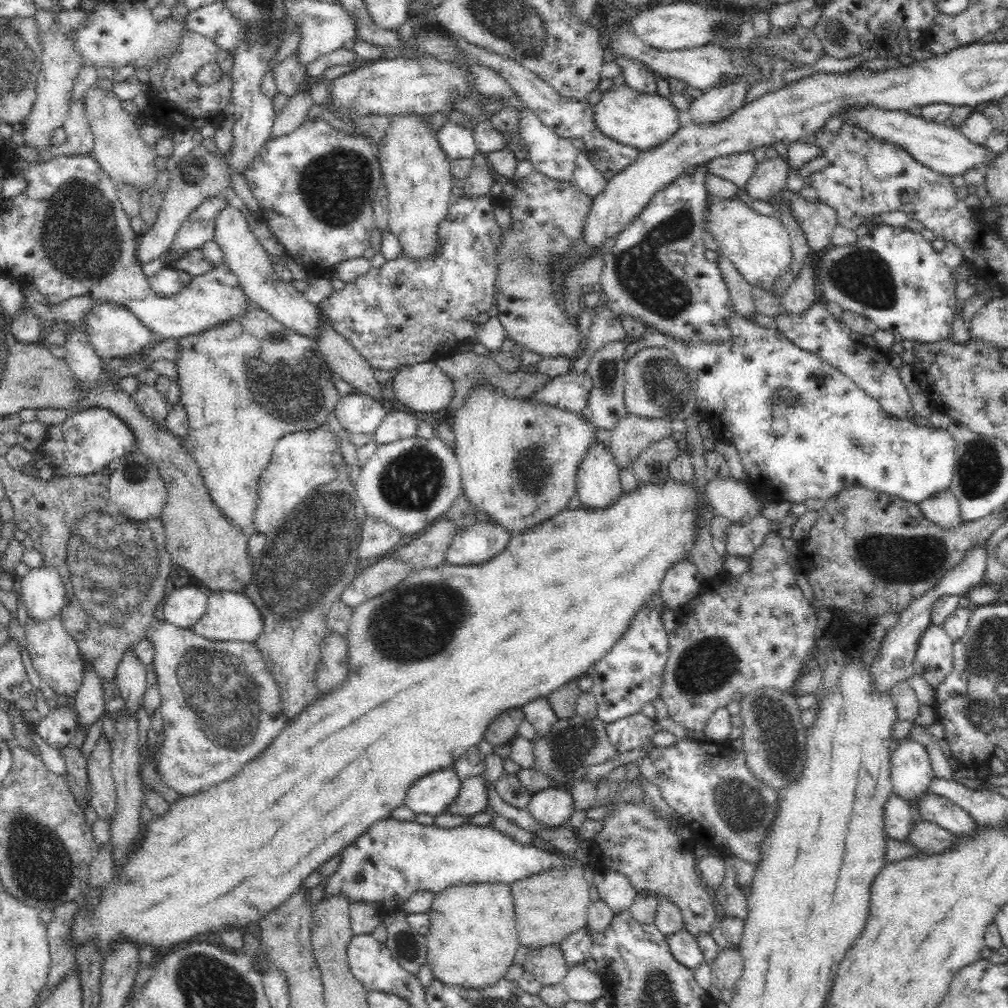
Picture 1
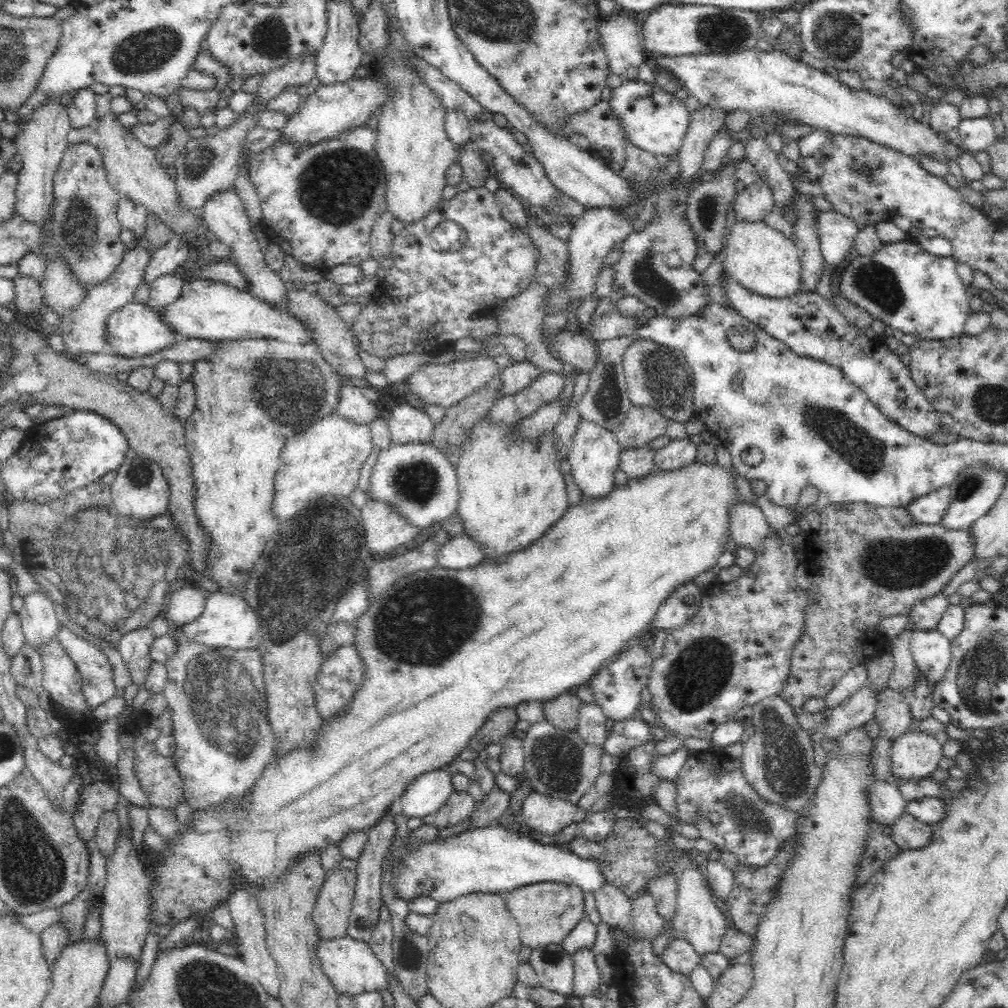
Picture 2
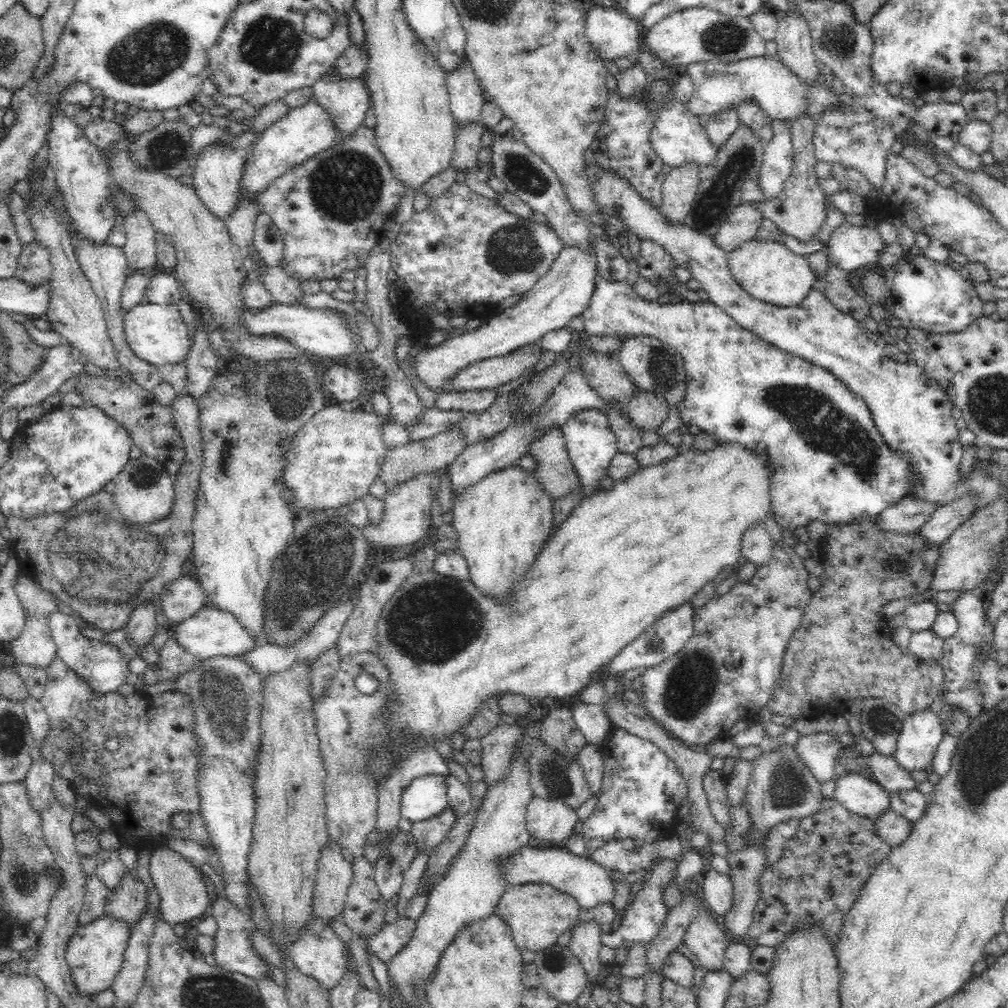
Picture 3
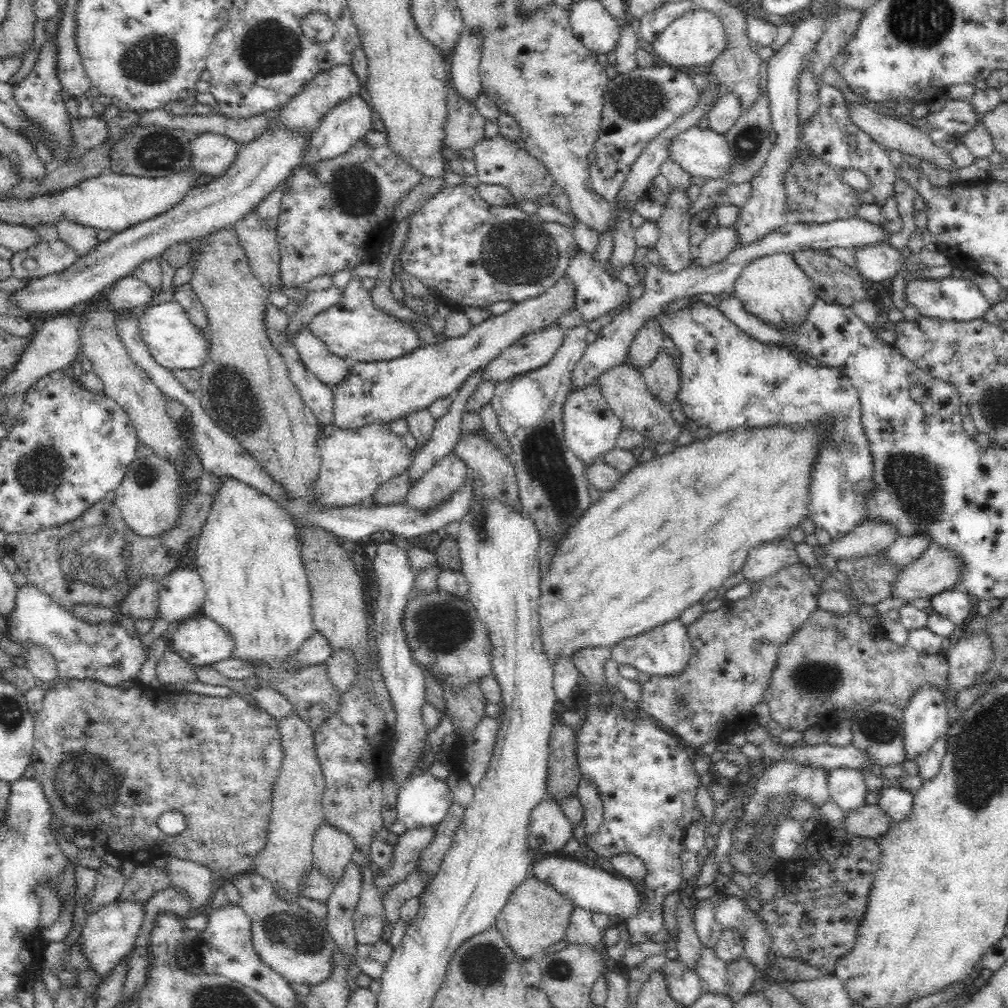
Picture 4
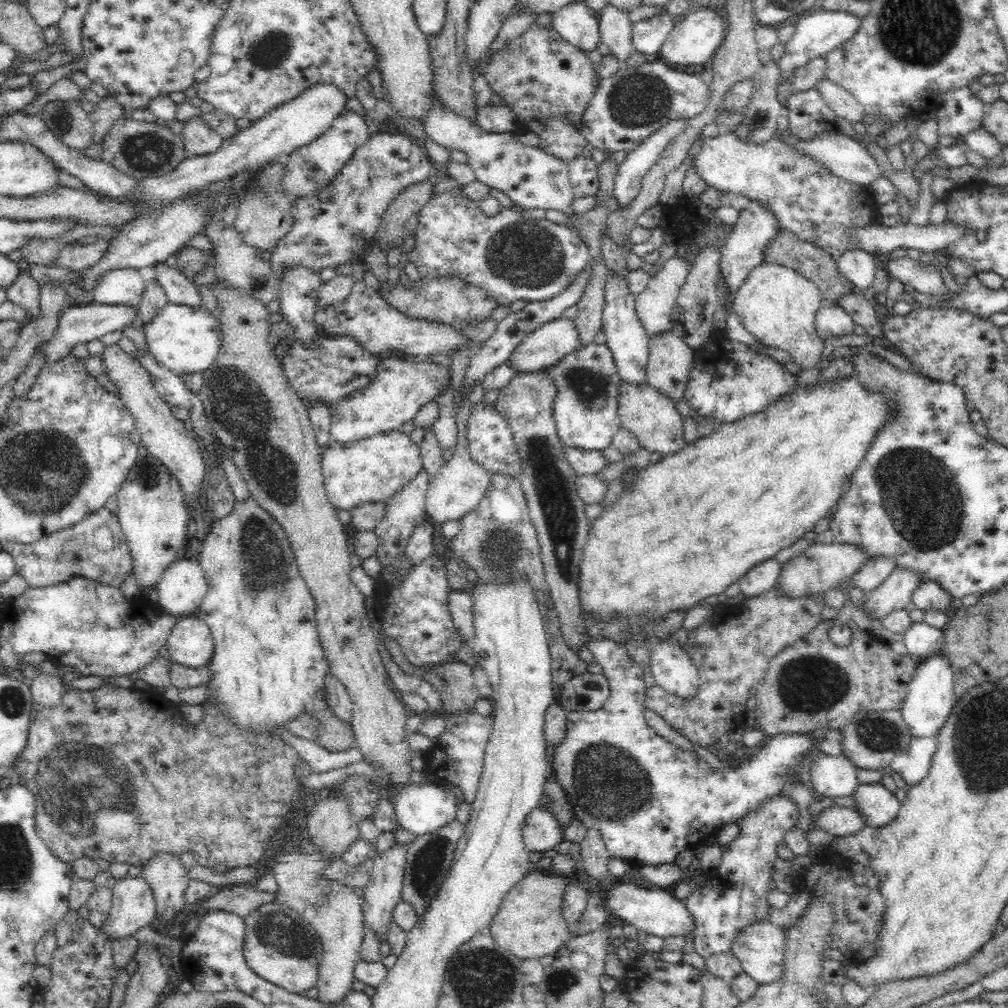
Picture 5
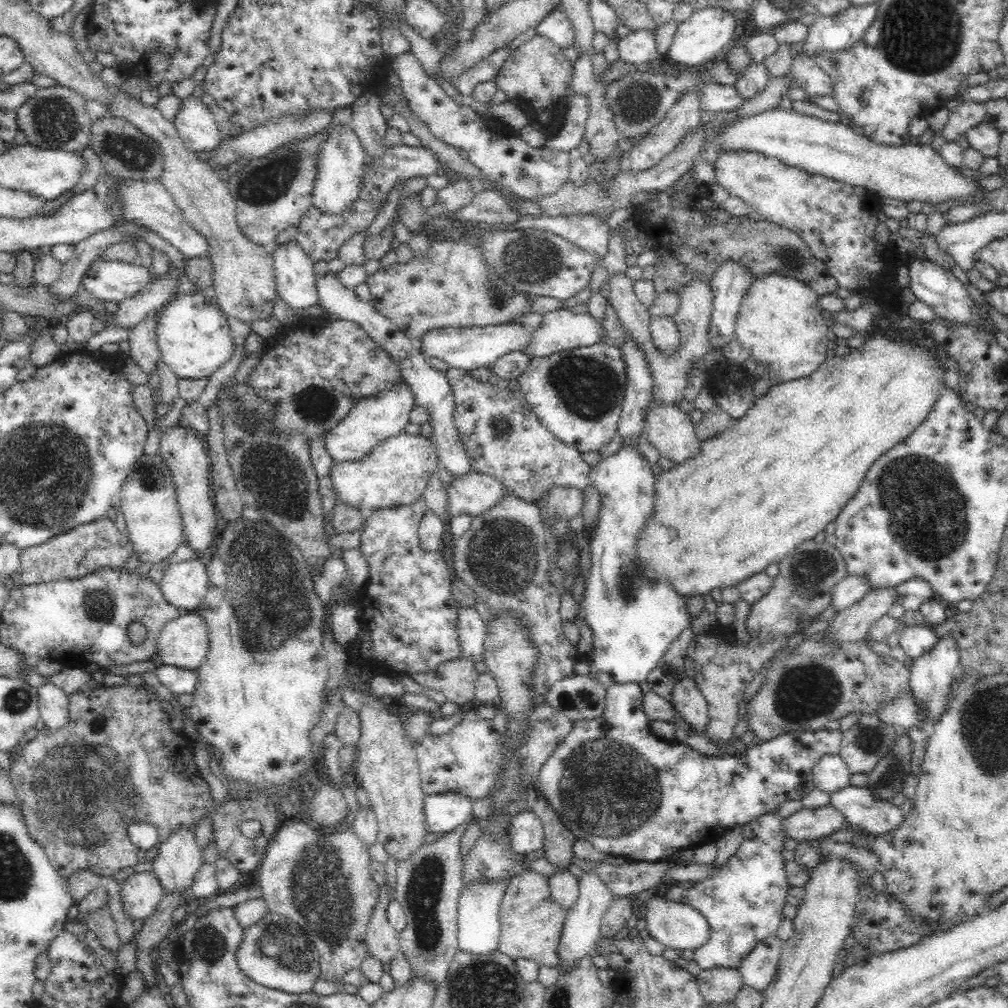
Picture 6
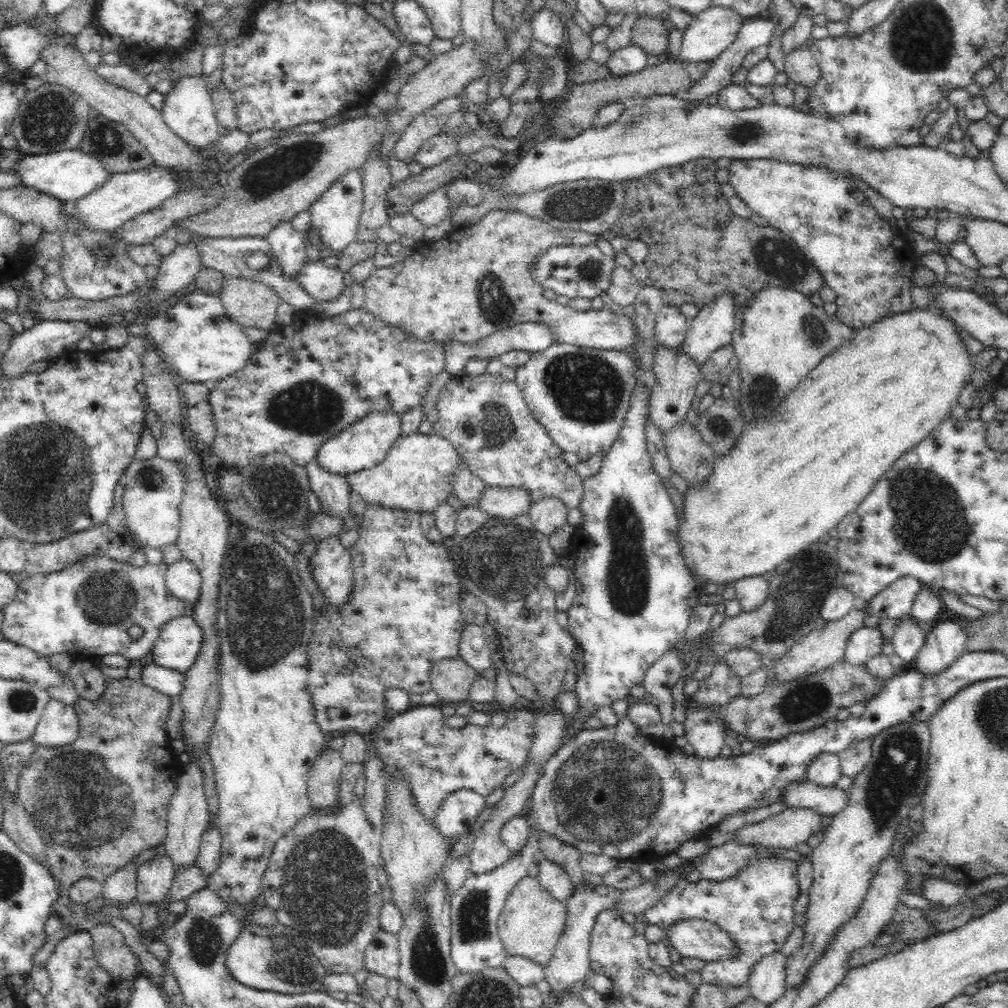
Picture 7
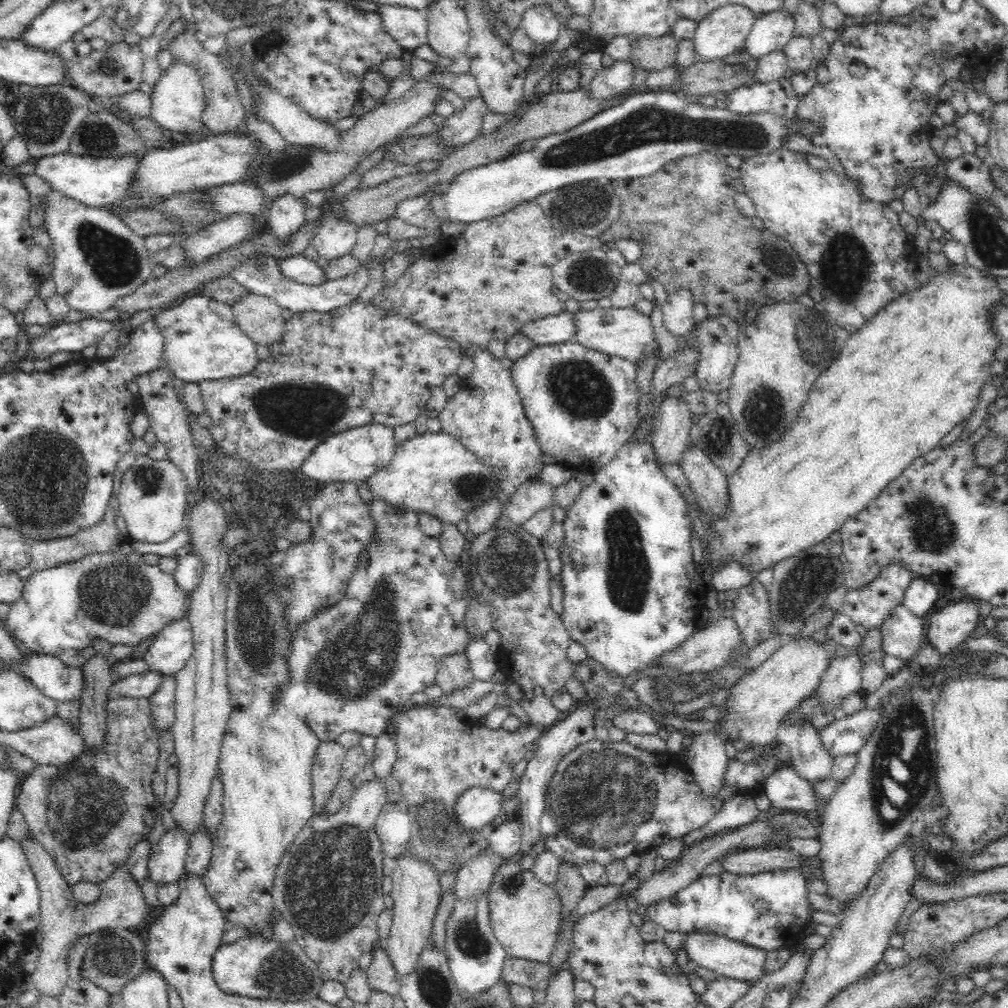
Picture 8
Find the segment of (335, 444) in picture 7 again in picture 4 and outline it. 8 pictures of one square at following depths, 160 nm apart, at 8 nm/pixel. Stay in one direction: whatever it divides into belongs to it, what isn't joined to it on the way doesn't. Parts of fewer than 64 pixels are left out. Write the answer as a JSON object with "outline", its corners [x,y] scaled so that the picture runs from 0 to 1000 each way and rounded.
{"outline":[[[561,273],[555,276],[547,287],[541,288],[540,292],[511,301],[508,307],[501,312],[488,313],[482,318],[470,322],[464,331],[456,333],[456,335],[448,335],[448,337],[442,337],[442,339],[437,337],[436,341],[415,345],[415,347],[393,356],[353,360],[352,363],[347,365],[341,379],[331,384],[327,383],[331,393],[331,416],[329,420],[339,427],[355,427],[365,420],[387,421],[389,418],[402,416],[409,409],[421,407],[421,405],[427,404],[429,399],[452,391],[454,385],[461,381],[462,375],[465,375],[475,366],[482,364],[490,355],[503,347],[504,343],[509,343],[517,334],[542,326],[542,323],[546,323],[546,321],[553,321],[554,315],[567,304],[570,304],[569,281]]]}

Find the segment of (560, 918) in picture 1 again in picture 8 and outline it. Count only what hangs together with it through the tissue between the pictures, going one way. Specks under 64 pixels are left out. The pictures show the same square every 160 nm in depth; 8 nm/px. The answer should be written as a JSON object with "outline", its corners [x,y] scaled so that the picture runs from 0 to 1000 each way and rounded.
{"outline":[[[511,852],[492,861],[482,887],[486,919],[503,949],[543,956],[557,921],[557,894],[550,879],[540,877]]]}

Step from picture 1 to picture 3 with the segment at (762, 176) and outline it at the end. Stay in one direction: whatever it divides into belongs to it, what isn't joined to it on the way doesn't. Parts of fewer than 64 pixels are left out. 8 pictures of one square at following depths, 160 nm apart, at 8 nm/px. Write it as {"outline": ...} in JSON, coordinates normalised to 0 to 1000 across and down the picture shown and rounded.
{"outline":[[[735,200],[728,205],[722,218],[710,228],[710,232],[706,233],[708,243],[714,245],[718,250],[725,251],[738,239],[748,236],[757,215],[751,202]]]}

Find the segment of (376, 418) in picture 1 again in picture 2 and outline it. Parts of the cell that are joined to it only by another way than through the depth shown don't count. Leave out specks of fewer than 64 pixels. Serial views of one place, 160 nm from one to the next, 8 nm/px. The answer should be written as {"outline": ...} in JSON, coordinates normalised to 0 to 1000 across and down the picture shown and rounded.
{"outline":[[[349,382],[337,385],[334,409],[353,419],[368,419],[375,410],[372,401],[364,397],[357,384]]]}

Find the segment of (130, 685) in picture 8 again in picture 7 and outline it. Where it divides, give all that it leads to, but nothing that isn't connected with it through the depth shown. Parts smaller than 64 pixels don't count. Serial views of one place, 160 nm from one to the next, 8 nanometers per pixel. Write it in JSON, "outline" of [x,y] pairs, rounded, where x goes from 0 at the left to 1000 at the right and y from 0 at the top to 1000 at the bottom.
{"outline":[[[147,657],[146,659],[140,660],[138,674],[145,681],[159,686],[161,688],[175,691],[179,688],[183,672],[180,667]]]}

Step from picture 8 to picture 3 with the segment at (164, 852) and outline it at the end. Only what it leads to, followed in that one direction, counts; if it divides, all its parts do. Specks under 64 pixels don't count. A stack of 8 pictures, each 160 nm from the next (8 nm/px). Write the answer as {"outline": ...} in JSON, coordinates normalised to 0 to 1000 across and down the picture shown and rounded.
{"outline":[[[108,907],[93,911],[87,917],[78,918],[67,934],[64,945],[70,967],[79,986],[88,989],[91,986],[110,980],[114,968],[119,964],[123,946],[127,940],[130,920],[124,913]]]}

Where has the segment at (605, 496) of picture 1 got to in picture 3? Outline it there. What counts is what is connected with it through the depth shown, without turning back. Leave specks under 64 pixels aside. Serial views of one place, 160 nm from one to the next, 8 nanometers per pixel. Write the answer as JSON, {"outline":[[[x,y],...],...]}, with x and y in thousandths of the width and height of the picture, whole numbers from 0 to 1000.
{"outline":[[[593,406],[576,408],[562,417],[557,426],[559,427],[563,450],[567,461],[569,461],[569,467],[575,473],[577,484],[583,489],[591,487],[590,484],[593,483],[594,476],[602,472],[602,465],[605,463],[607,454],[614,449],[603,412],[593,408]]]}

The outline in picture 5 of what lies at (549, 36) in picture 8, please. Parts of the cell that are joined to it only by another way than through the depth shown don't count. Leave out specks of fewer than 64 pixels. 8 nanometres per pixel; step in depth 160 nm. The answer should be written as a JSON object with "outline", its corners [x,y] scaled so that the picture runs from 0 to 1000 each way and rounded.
{"outline":[[[572,1],[547,15],[544,25],[572,49],[590,50],[595,42],[592,12]]]}

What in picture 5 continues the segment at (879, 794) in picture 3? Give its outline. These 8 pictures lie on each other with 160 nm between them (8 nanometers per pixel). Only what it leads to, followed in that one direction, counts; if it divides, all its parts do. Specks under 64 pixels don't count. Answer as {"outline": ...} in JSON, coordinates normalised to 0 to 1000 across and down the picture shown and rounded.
{"outline":[[[815,746],[806,758],[804,772],[813,789],[835,792],[847,788],[852,778],[851,763],[838,750]]]}

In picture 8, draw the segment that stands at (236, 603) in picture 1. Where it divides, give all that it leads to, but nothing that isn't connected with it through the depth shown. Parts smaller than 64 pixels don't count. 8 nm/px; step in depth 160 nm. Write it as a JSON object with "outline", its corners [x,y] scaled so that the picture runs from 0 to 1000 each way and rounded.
{"outline":[[[184,612],[172,616],[154,628],[142,654],[152,666],[174,670],[183,663],[192,645],[191,625]]]}

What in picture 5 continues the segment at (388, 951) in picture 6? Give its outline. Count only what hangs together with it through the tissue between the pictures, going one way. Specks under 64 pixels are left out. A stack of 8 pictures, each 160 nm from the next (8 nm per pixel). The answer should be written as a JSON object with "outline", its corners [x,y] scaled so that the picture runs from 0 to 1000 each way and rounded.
{"outline":[[[395,837],[391,841],[387,841],[384,845],[376,845],[371,851],[371,860],[367,875],[361,882],[360,897],[362,919],[367,920],[371,924],[371,928],[375,930],[375,934],[379,937],[384,934],[385,918],[389,915],[390,903],[398,894],[398,884],[400,881],[402,867],[402,848],[405,839]]]}

